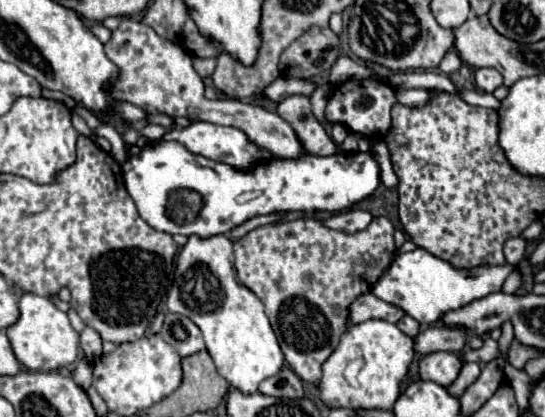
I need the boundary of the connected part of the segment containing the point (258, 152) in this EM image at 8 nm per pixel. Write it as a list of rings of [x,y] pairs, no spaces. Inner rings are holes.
[[[193,122],[183,130],[169,130],[163,136],[163,140],[177,140],[187,150],[191,150],[193,154],[201,154],[201,156],[205,156],[209,160],[219,160],[223,164],[233,166],[235,170],[241,170],[241,172],[253,172],[257,166],[267,164],[273,158],[267,150],[259,148],[253,140],[249,140],[247,134],[241,132],[239,128],[217,126],[217,124],[211,124],[211,122]]]

